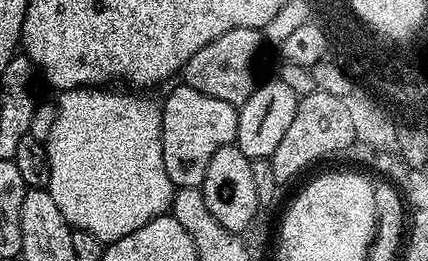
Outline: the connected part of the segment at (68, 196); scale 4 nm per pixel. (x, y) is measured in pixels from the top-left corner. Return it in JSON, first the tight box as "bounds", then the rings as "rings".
{"bounds":[46,87,174,243],"rings":[[[81,87],[79,89],[66,89],[59,94],[56,107],[54,127],[50,127],[50,135],[46,142],[48,162],[50,163],[50,183],[48,192],[54,197],[55,203],[62,211],[73,230],[81,229],[94,235],[99,241],[111,243],[122,239],[122,235],[130,235],[130,231],[138,231],[138,227],[146,227],[150,219],[163,217],[171,210],[174,186],[170,175],[166,175],[166,163],[162,163],[162,123],[160,122],[161,106],[144,97],[131,97],[128,93],[107,93],[104,87]]]}

